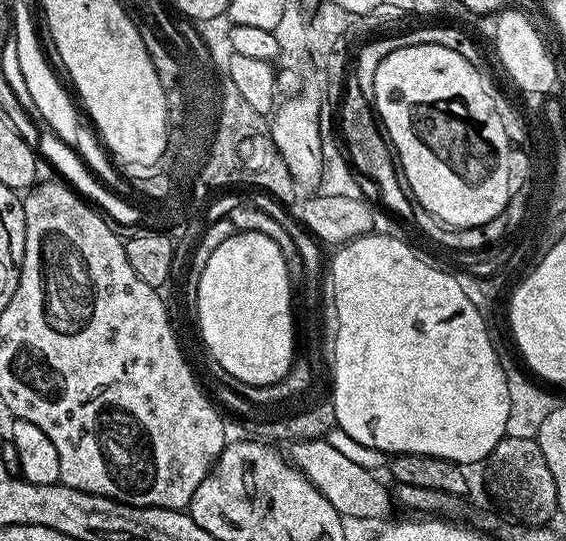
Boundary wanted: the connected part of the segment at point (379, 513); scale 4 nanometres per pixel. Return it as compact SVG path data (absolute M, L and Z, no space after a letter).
M326 439L318 441L294 441L287 446L286 456L295 465L298 472L338 511L345 519L353 517L356 521L380 521L394 506L394 498L389 486L383 485L379 481L377 474L366 467L358 467L358 463L346 459L346 455L341 455Z

